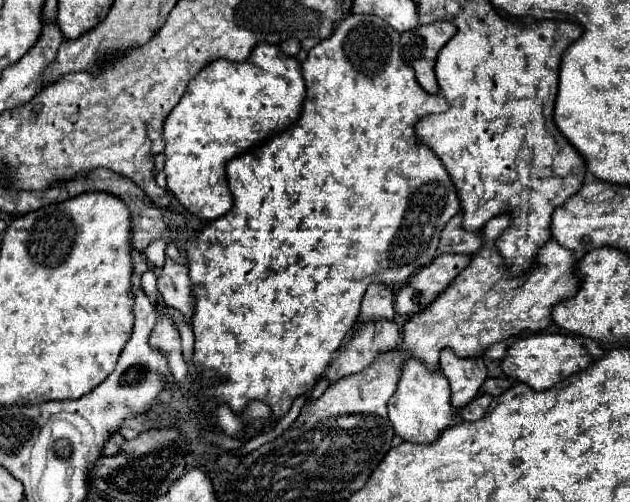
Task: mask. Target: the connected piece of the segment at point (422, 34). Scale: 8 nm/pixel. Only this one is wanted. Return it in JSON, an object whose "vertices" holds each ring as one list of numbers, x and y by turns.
{"vertices":[[450,20,418,26,402,34,402,56,416,72,418,84,430,94,440,92,434,74,434,64,438,52,454,34,456,34,456,26]]}

